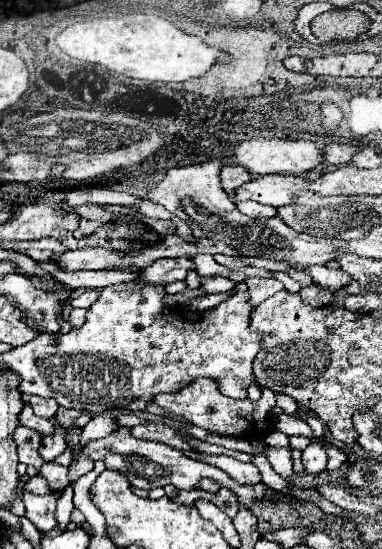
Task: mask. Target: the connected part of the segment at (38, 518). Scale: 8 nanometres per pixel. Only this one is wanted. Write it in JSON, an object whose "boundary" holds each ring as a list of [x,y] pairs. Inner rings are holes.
{"boundary":[[[29,491],[23,493],[23,501],[25,501],[25,507],[27,507],[27,515],[25,517],[31,523],[35,523],[35,527],[41,533],[47,533],[47,531],[57,527],[55,505],[57,505],[59,497],[61,497],[59,491],[49,493],[49,495],[35,495],[35,493],[29,493]]]}

